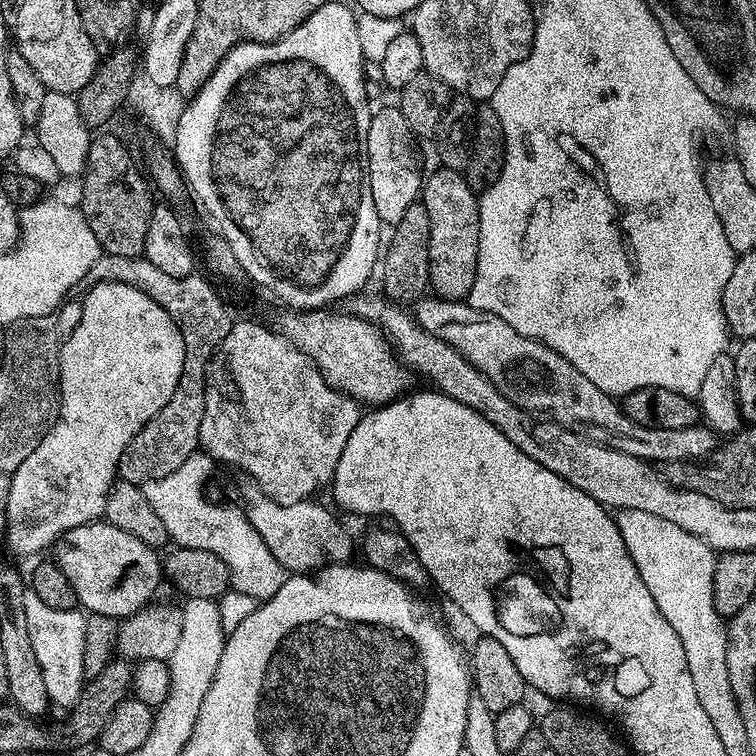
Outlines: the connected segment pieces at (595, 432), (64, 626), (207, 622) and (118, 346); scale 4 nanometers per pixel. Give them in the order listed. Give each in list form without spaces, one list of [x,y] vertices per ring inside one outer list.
[[[435,294],[415,301],[415,308],[414,319],[419,327],[434,334],[434,338],[442,338],[442,342],[454,346],[454,350],[458,350],[458,354],[462,354],[462,358],[469,360],[483,376],[490,378],[490,382],[494,382],[494,386],[498,386],[498,390],[502,390],[502,394],[506,394],[506,398],[510,398],[510,402],[514,402],[527,412],[553,420],[566,430],[579,436],[585,436],[587,440],[592,440],[596,444],[605,444],[607,448],[613,448],[622,454],[630,454],[639,460],[655,462],[660,466],[677,462],[700,462],[711,457],[717,447],[717,437],[707,426],[683,428],[682,430],[638,426],[638,422],[631,420],[613,397],[609,396],[607,392],[598,390],[598,386],[594,386],[594,382],[590,382],[590,378],[586,378],[586,374],[582,374],[570,362],[566,362],[566,358],[562,358],[554,349],[548,348],[541,340],[531,340],[518,334],[518,330],[514,330],[514,326],[502,322],[502,318],[498,318],[494,314],[471,308],[466,302],[442,300]]]
[[[25,591],[26,626],[30,629],[30,643],[34,646],[34,655],[38,658],[38,666],[42,668],[42,679],[46,682],[46,694],[53,705],[71,710],[80,703],[80,696],[86,687],[84,674],[84,655],[86,654],[86,616],[80,610],[54,610],[54,606],[46,606],[42,598],[32,591]]]
[[[210,598],[185,599],[182,604],[182,639],[174,654],[166,661],[170,670],[170,690],[166,702],[159,707],[168,712],[168,720],[153,722],[152,731],[156,736],[160,732],[192,732],[198,714],[202,710],[202,698],[206,698],[206,690],[214,682],[214,674],[218,670],[218,661],[222,658],[226,633],[222,626],[222,618],[218,614],[217,601]]]
[[[104,278],[85,294],[80,317],[60,345],[58,415],[54,426],[38,442],[34,454],[11,473],[6,531],[8,548],[14,555],[32,556],[43,548],[51,549],[74,526],[91,524],[103,517],[106,498],[117,483],[118,469],[132,437],[168,407],[183,369],[183,363],[178,362],[178,326],[154,298],[110,278]]]

